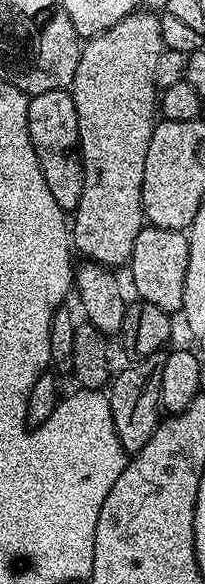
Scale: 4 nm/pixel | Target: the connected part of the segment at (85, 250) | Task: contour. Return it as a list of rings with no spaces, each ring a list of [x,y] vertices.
[[[92,37],[93,43],[87,40],[91,47],[82,44],[77,61],[77,73],[73,77],[69,88],[73,97],[73,105],[77,109],[77,129],[79,130],[79,157],[83,160],[83,184],[81,185],[81,201],[73,213],[73,222],[69,227],[69,234],[76,252],[84,256],[84,260],[98,263],[102,267],[119,269],[119,266],[126,264],[133,253],[133,241],[137,241],[137,233],[145,226],[143,213],[143,182],[145,181],[145,157],[149,153],[149,141],[153,137],[153,129],[157,122],[157,88],[155,86],[155,74],[157,63],[155,51],[103,51],[103,39]]]

